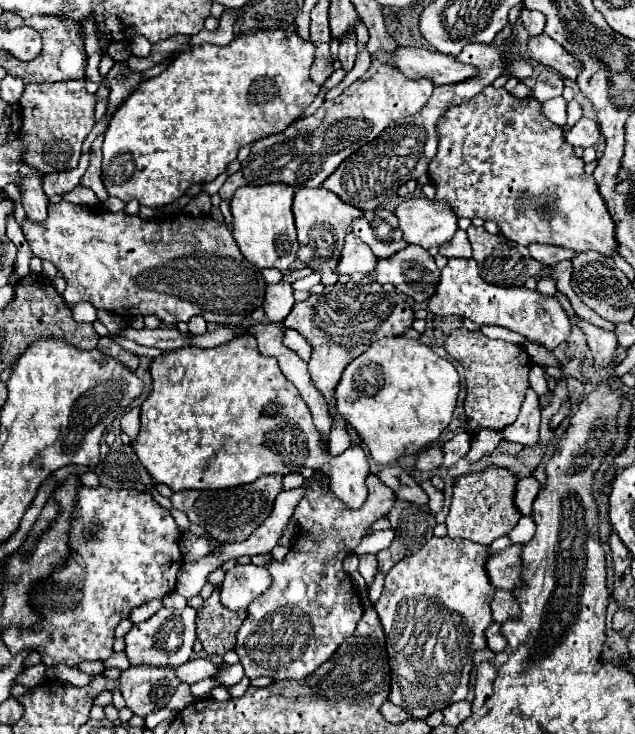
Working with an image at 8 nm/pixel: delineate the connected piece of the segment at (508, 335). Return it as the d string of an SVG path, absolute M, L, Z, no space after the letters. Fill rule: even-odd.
M483 326L481 332L487 334L487 338L499 338L499 340L513 342L513 344L519 344L519 346L525 344L525 338L523 338L521 334L511 332L511 330L507 330L507 328L501 328L501 326Z

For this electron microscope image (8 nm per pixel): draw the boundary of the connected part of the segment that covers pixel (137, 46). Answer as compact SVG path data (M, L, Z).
M143 36L133 38L133 42L131 42L131 52L133 52L135 56L147 56L147 54L151 52L151 44L149 44L149 40L143 38Z

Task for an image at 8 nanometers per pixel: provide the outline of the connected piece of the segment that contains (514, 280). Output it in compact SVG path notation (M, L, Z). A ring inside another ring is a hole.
M469 226L467 228L467 236L469 236L469 242L473 246L473 260L479 264L479 270L481 270L481 276L485 282L489 284L495 284L495 286L507 286L507 288L513 288L513 286L523 286L527 282L529 276L543 276L543 278L553 278L557 284L559 284L559 292L565 294L569 299L576 314L583 318L583 320L595 324L600 328L605 328L615 332L614 324L599 317L593 310L586 306L579 297L571 290L571 262L559 262L555 264L553 268L551 266L543 266L539 264L537 260L533 260L529 256L529 250L525 246L519 246L511 240L507 240L503 234L489 234L485 228L475 228L475 226Z

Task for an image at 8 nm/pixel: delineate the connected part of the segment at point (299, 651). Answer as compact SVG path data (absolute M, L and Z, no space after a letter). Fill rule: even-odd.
M315 472L307 482L305 496L295 506L301 534L283 562L273 560L267 566L273 584L249 604L249 614L239 628L235 652L241 658L247 678L267 676L275 682L307 678L353 634L363 614L361 598L343 570L343 560L367 536L373 522L393 508L397 498L389 486L383 486L375 474L369 474L369 496L363 508L343 508L341 500L321 484L321 478L323 474Z

